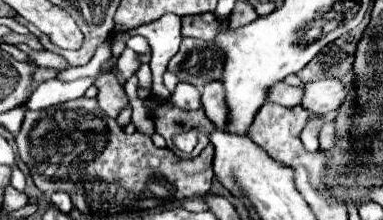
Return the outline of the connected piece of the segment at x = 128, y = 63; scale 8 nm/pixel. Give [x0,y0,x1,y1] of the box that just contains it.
[117,46,140,81]

